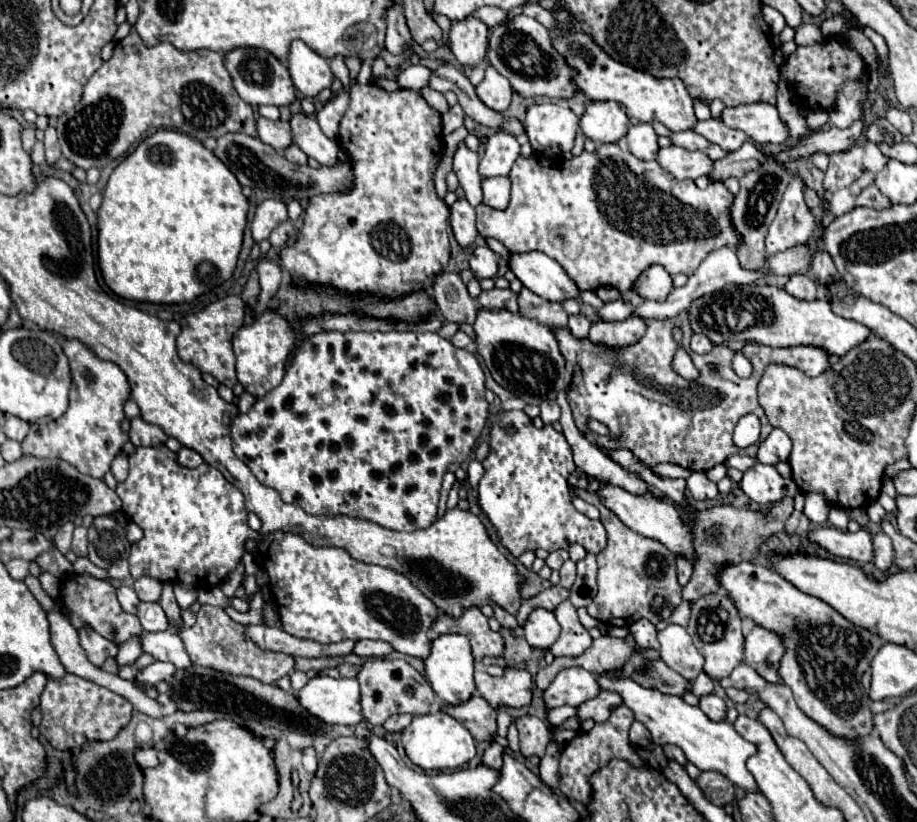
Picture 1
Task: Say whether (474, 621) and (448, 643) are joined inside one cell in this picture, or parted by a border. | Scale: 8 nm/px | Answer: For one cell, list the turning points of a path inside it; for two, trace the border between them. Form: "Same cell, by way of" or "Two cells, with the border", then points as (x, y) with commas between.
Two cells, with the border (435, 636), (443, 634), (460, 634), (466, 636), (469, 639), (469, 642), (471, 643), (472, 653), (476, 661)

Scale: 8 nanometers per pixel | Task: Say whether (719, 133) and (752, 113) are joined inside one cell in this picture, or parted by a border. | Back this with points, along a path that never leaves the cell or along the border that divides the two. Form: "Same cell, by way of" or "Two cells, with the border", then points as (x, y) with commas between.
Two cells, with the border (722, 120), (727, 126), (729, 126), (729, 128), (734, 128), (746, 132), (752, 138), (752, 140)

